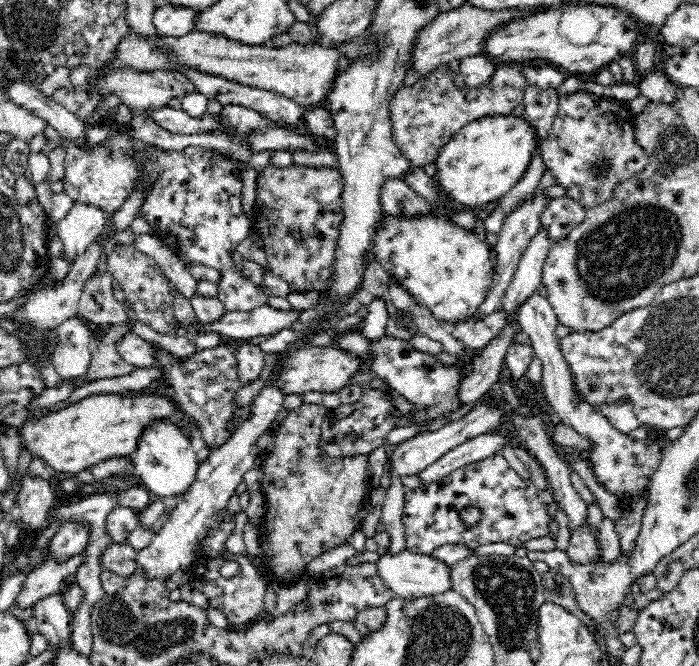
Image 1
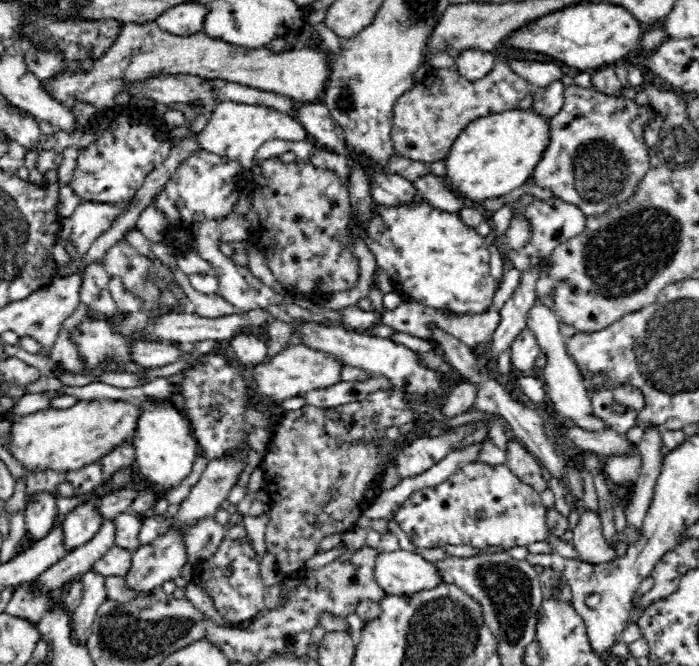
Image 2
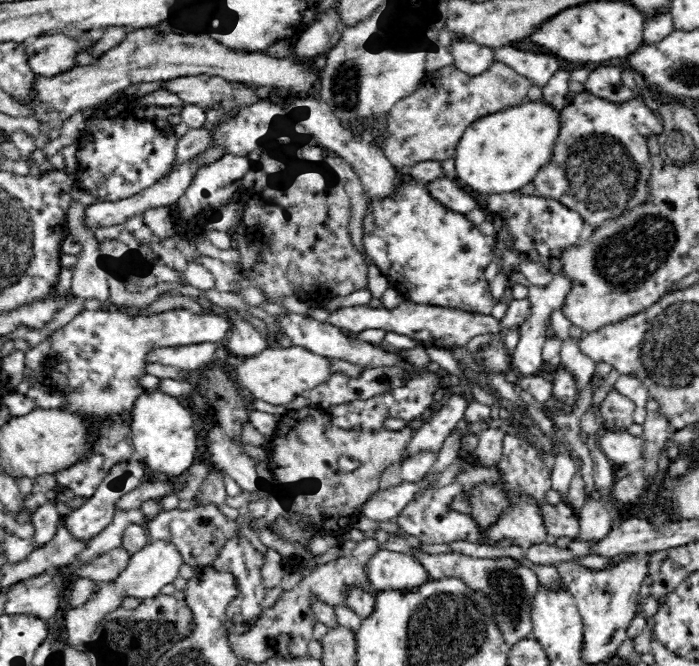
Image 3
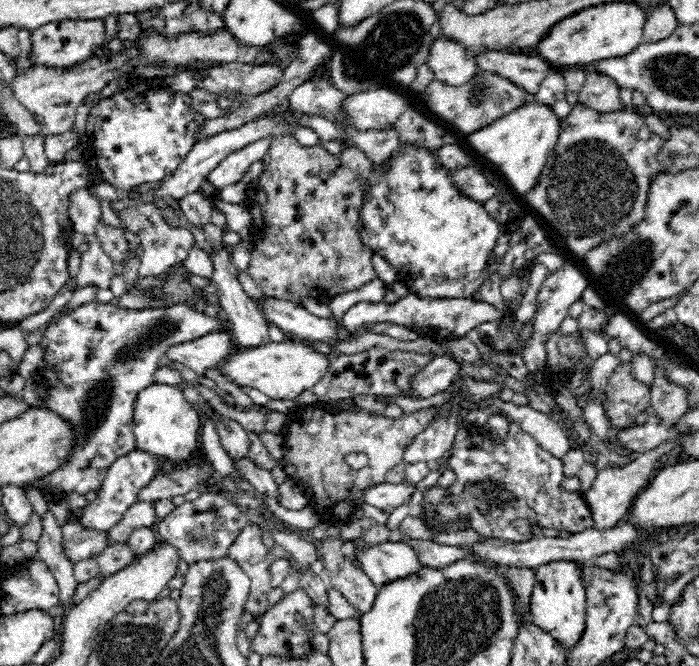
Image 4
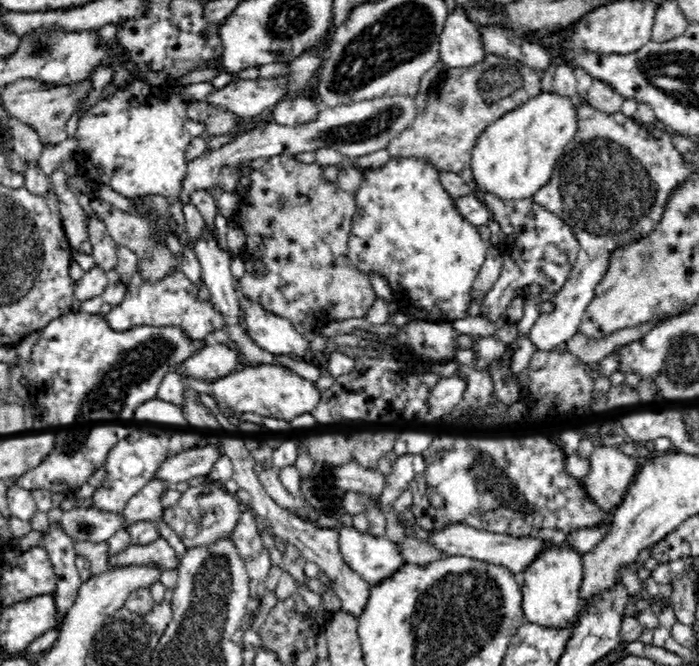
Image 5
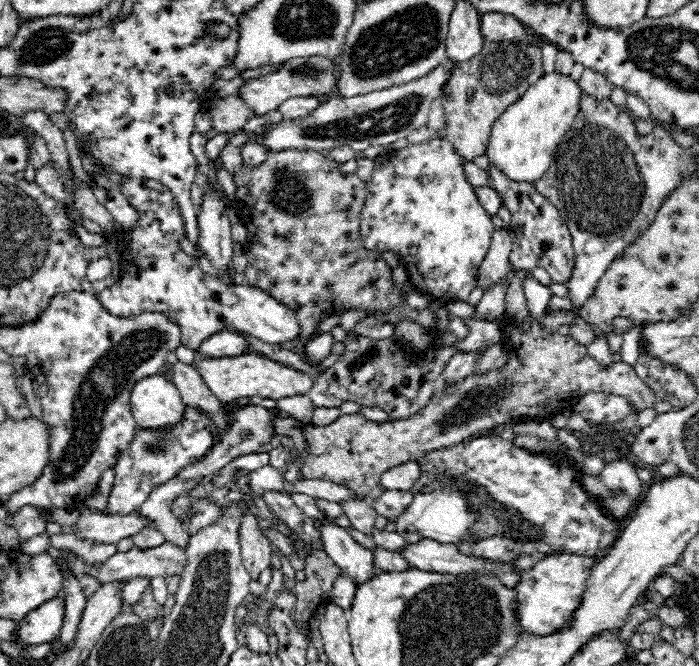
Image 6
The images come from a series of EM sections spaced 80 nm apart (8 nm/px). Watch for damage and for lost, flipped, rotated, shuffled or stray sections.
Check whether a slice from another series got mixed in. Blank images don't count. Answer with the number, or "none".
none

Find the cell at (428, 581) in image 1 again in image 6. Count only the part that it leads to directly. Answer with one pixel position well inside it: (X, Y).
(357, 562)

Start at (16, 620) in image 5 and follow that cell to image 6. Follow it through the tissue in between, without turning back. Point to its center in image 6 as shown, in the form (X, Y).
(43, 625)

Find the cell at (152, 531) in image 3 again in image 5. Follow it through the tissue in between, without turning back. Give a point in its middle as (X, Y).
(203, 516)

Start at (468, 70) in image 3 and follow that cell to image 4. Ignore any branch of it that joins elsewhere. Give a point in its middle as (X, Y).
(451, 65)

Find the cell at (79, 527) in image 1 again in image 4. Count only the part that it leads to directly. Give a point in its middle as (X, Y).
(126, 478)

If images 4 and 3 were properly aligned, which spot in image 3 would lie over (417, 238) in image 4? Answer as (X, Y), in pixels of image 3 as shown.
(410, 246)

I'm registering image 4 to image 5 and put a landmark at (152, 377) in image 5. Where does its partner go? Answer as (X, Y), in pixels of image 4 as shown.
(154, 359)

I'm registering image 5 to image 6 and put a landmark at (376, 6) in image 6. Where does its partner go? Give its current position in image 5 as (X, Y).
(363, 7)

